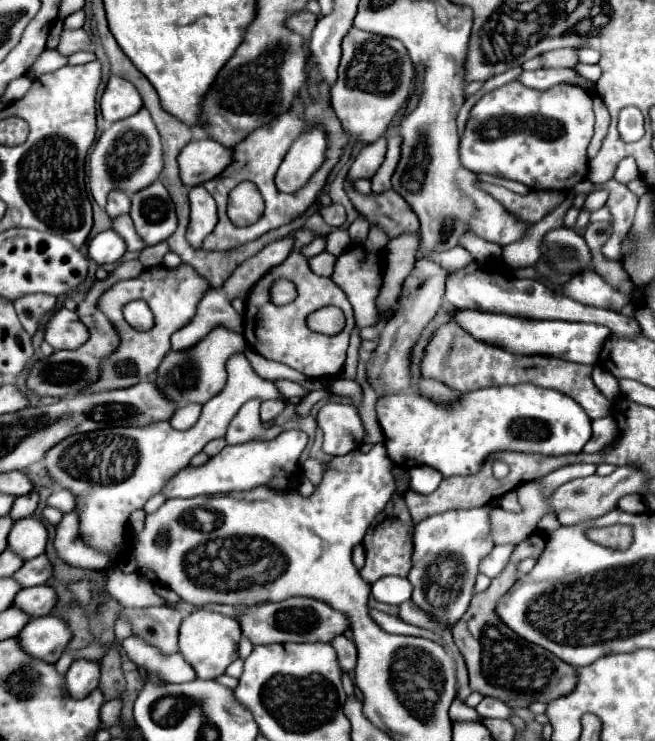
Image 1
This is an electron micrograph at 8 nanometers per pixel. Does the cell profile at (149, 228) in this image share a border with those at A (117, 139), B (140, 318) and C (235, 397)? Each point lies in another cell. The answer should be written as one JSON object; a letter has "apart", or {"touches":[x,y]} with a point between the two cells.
{"A":{"touches":[144,186]},"B":"apart","C":"apart"}

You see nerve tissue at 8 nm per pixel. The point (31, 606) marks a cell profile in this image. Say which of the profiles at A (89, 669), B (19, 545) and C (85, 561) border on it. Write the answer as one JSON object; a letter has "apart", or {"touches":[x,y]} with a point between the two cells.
{"A":"apart","B":"apart","C":"apart"}

